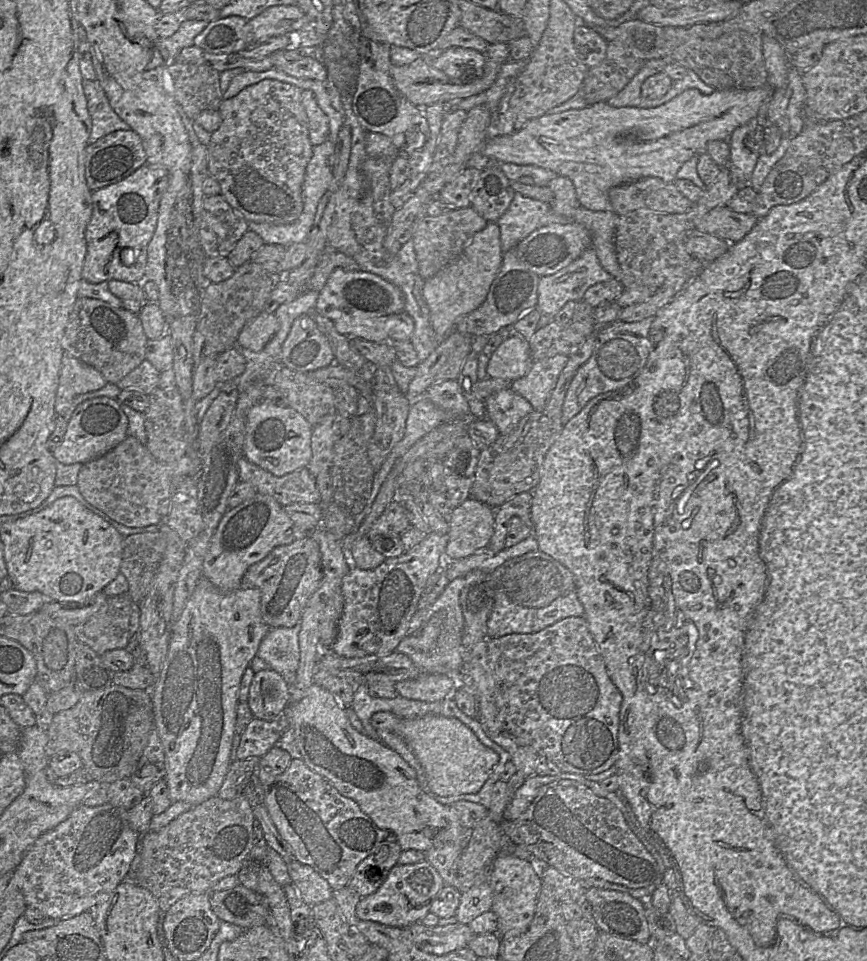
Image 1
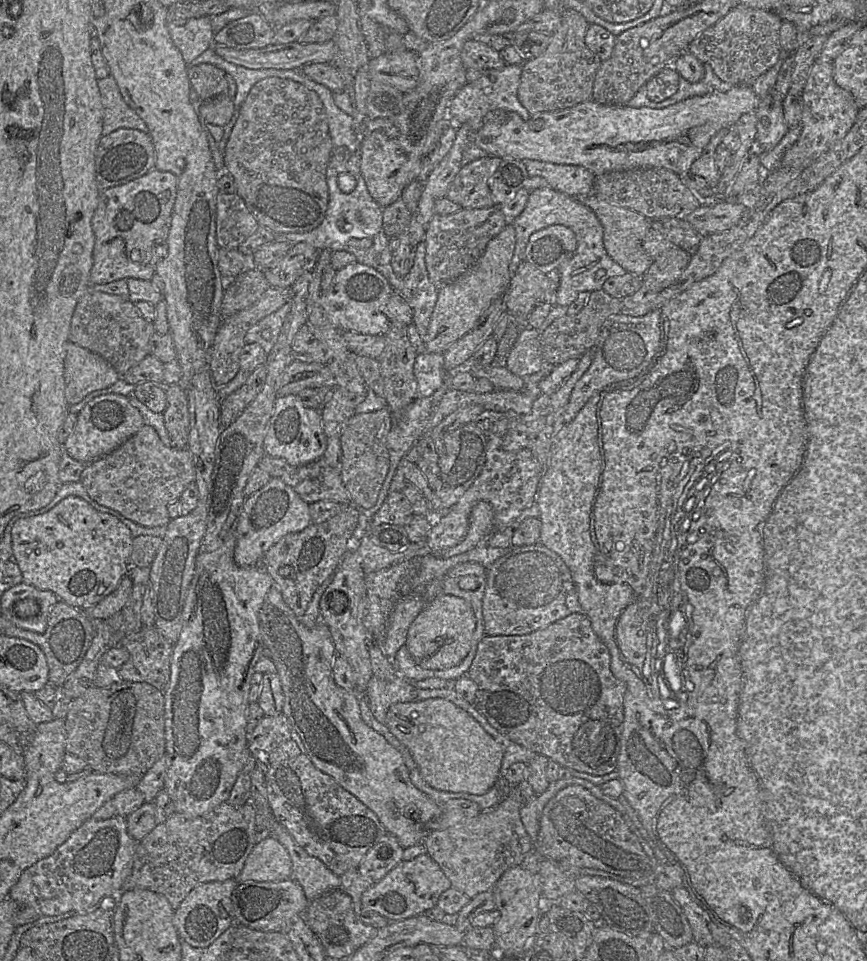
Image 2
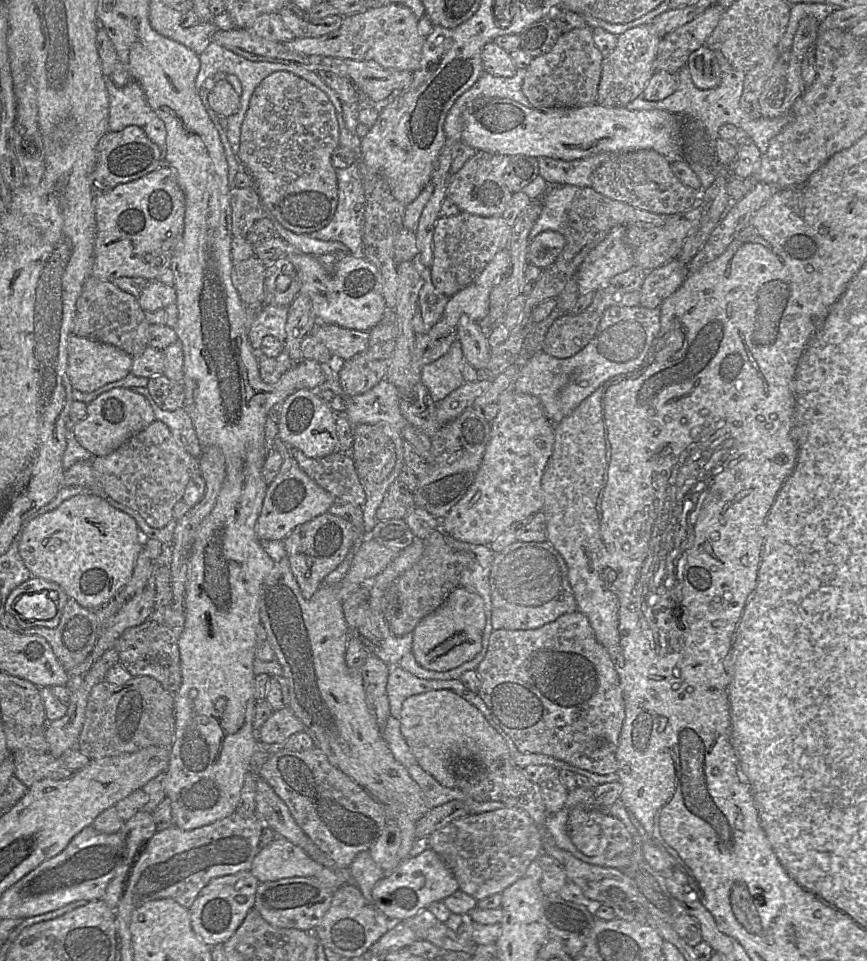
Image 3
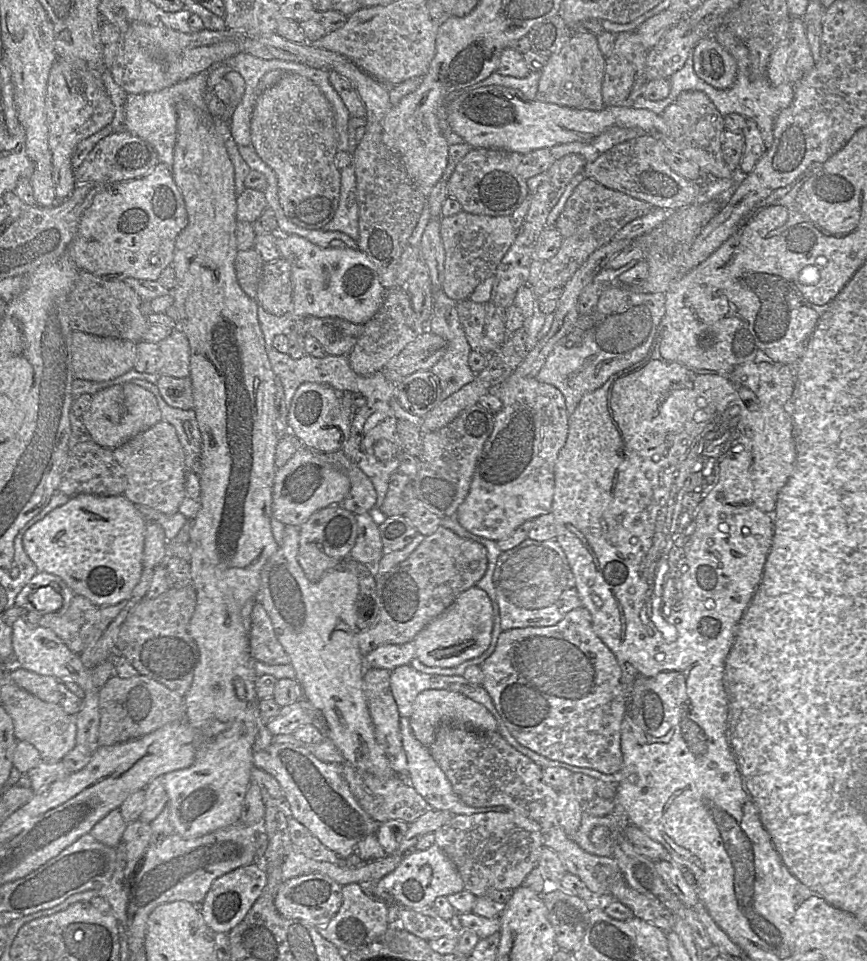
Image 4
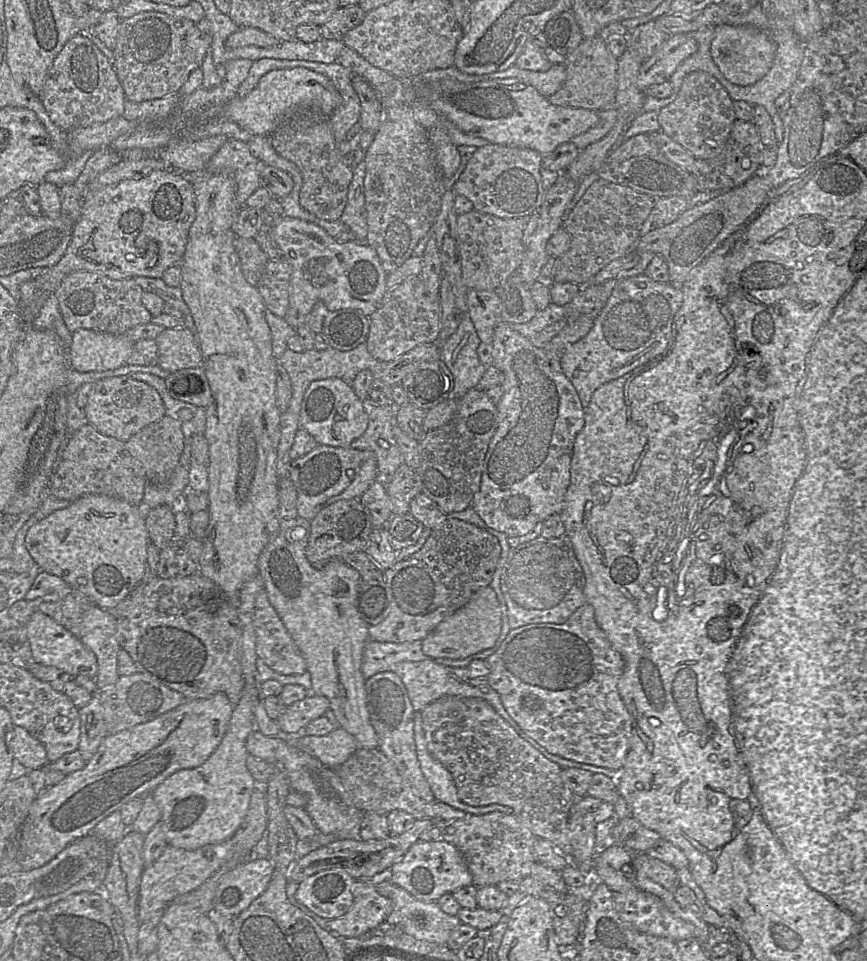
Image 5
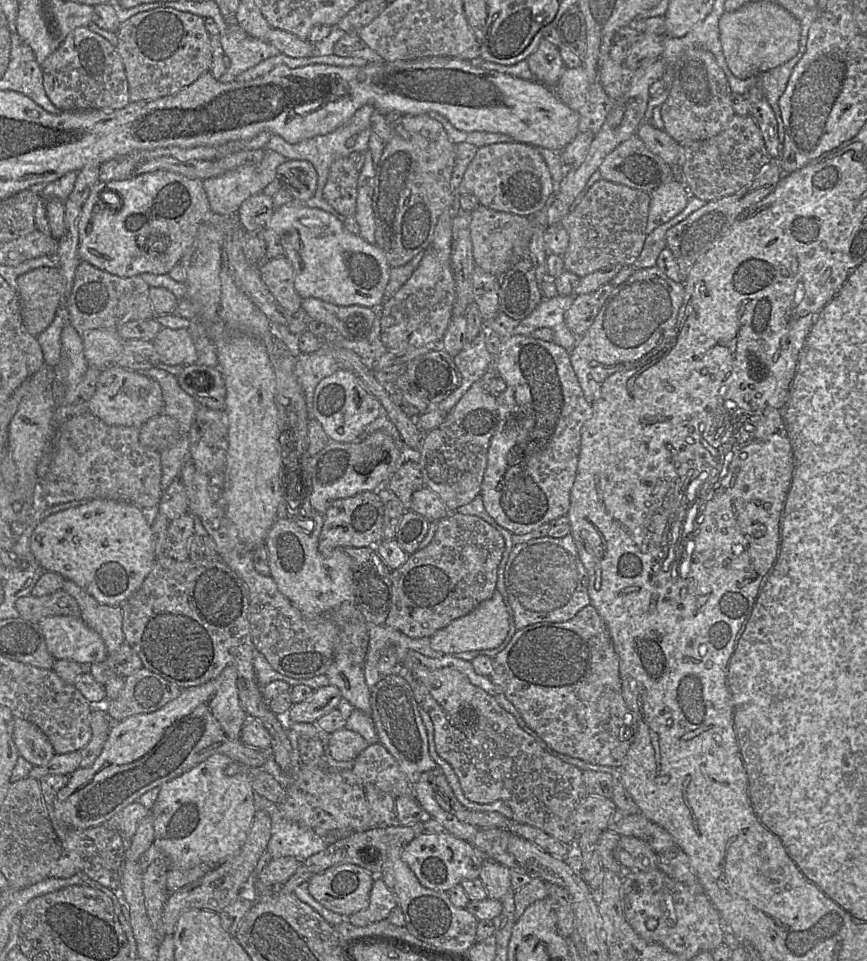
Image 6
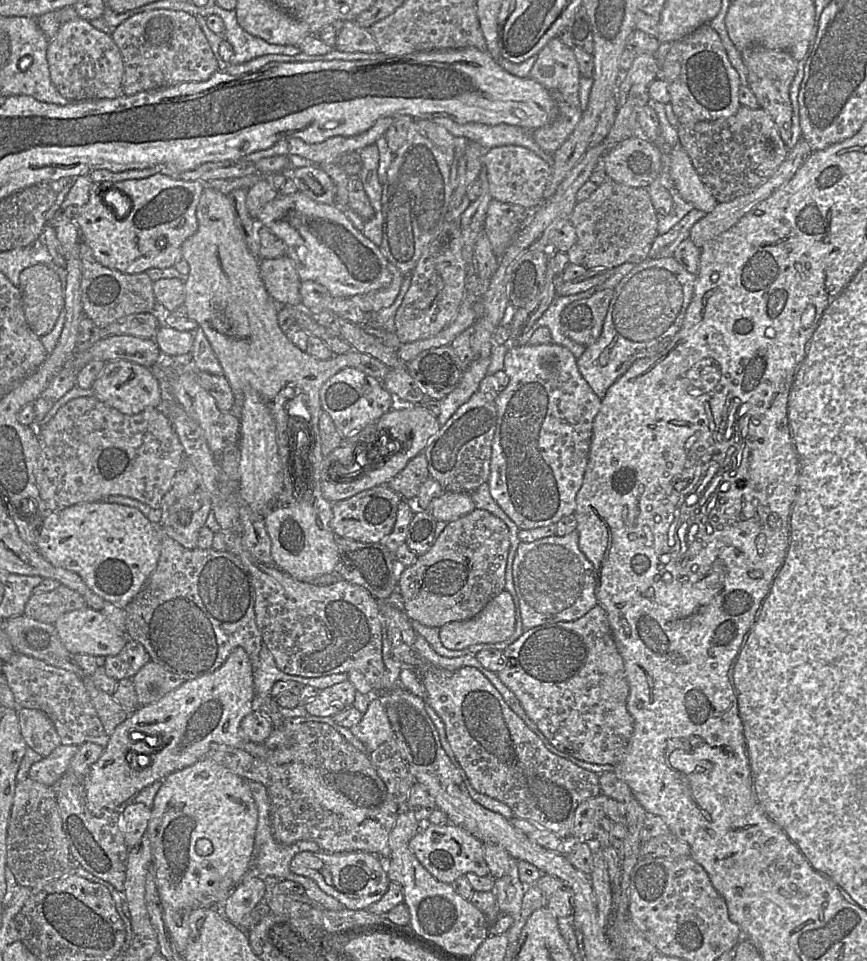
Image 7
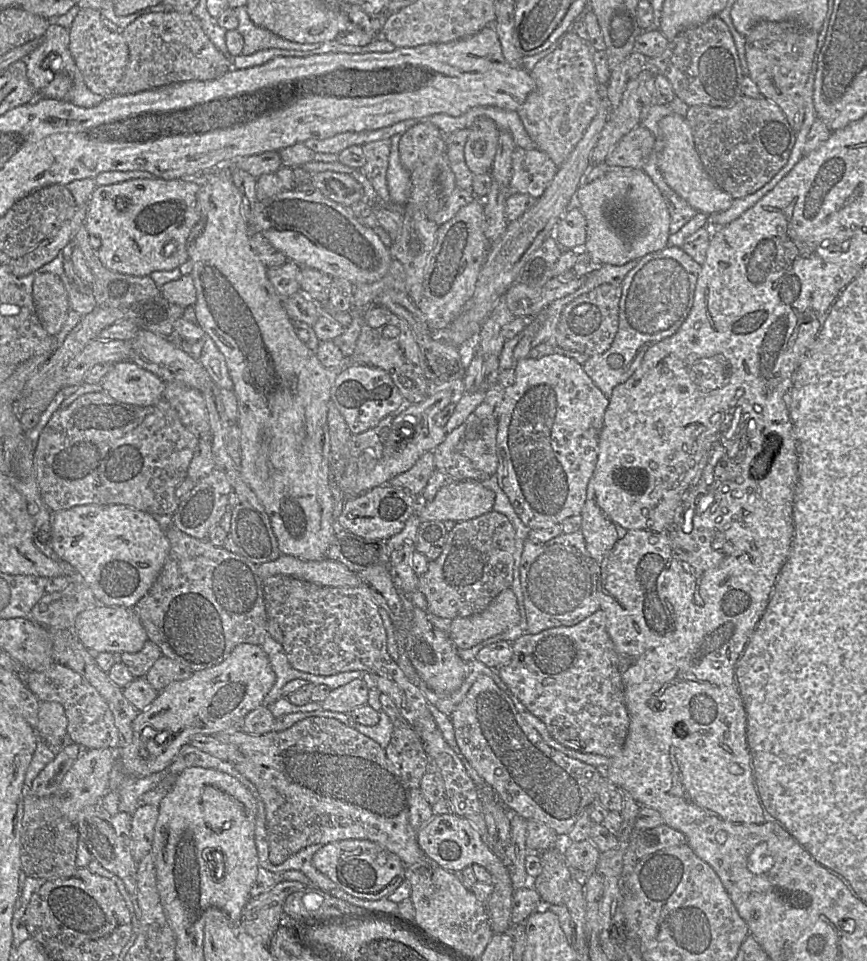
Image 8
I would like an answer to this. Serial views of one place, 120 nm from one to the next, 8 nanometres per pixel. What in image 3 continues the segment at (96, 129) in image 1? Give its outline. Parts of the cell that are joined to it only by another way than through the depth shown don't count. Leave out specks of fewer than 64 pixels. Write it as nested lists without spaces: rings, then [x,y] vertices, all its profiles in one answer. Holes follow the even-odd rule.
[[[105,77],[105,85],[109,101],[108,131],[118,132],[132,125],[140,127],[159,148],[161,165],[166,165],[165,124],[149,106],[142,87],[136,81],[118,87],[110,77]]]

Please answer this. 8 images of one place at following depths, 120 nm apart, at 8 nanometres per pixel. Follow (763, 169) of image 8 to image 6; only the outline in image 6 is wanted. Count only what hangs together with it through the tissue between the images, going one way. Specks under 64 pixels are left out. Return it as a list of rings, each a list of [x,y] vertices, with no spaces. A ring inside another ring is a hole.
[[[734,114],[716,136],[680,145],[683,149],[684,164],[679,170],[678,179],[684,184],[690,196],[705,202],[735,194],[748,186],[772,160],[761,131],[750,115]]]

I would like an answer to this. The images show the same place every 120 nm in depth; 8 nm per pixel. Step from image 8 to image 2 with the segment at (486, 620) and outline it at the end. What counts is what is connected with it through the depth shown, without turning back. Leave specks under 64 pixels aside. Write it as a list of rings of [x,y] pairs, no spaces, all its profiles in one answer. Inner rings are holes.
[[[438,594],[409,626],[405,645],[421,667],[448,669],[459,664],[469,653],[475,625],[475,616],[467,601],[453,595]]]

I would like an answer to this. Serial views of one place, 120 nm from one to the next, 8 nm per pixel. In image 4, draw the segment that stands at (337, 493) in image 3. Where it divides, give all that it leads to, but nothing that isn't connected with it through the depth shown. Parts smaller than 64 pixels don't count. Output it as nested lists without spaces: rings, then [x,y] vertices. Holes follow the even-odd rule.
[[[341,450],[319,453],[320,458],[333,468],[344,473],[350,480],[351,488],[340,506],[354,514],[369,513],[376,506],[377,494],[373,483],[360,468]]]

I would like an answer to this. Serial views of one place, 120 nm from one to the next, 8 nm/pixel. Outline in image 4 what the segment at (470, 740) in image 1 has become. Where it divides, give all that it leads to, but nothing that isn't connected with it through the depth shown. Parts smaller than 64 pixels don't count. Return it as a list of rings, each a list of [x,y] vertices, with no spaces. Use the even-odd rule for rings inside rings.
[[[429,689],[418,694],[413,702],[409,720],[415,738],[426,747],[431,746],[438,728],[445,723],[465,726],[480,732],[497,731],[495,718],[482,704],[474,702],[458,692],[440,689]]]

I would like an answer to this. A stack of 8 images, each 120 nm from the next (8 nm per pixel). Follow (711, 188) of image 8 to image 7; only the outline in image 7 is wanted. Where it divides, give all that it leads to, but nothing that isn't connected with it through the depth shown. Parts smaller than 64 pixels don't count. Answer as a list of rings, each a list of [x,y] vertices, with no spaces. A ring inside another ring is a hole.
[[[672,146],[670,151],[670,173],[681,197],[694,208],[711,212],[718,201],[708,191],[698,176],[691,159],[681,146]]]

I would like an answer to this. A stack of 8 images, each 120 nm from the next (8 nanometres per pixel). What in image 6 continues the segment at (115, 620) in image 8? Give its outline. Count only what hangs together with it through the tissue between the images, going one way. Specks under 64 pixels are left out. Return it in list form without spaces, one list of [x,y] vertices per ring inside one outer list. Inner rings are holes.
[[[45,617],[38,622],[38,626],[47,650],[56,660],[67,659],[80,664],[92,664],[103,661],[107,656],[101,636],[80,617]]]

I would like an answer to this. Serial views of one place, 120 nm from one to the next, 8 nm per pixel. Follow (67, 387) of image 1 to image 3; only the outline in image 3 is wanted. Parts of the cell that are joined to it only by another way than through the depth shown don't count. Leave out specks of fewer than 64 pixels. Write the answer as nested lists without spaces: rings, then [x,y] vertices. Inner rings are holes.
[[[73,333],[68,337],[68,377],[75,390],[89,393],[121,380],[130,373],[132,364],[133,358],[113,345],[78,337]]]

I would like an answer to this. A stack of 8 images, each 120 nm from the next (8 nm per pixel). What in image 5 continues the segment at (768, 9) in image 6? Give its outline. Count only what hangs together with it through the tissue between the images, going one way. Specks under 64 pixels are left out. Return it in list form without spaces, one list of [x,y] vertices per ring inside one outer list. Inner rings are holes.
[[[722,23],[714,28],[711,56],[721,74],[732,84],[747,86],[762,78],[771,67],[775,53],[776,44],[762,30],[729,23]]]

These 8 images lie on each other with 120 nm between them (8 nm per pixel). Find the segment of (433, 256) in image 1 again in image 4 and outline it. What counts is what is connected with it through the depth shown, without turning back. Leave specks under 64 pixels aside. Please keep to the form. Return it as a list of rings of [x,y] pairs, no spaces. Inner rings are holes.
[[[461,211],[448,217],[440,217],[439,223],[444,249],[440,288],[448,298],[461,301],[468,298],[481,282],[494,276],[518,231],[510,215],[489,216]]]

